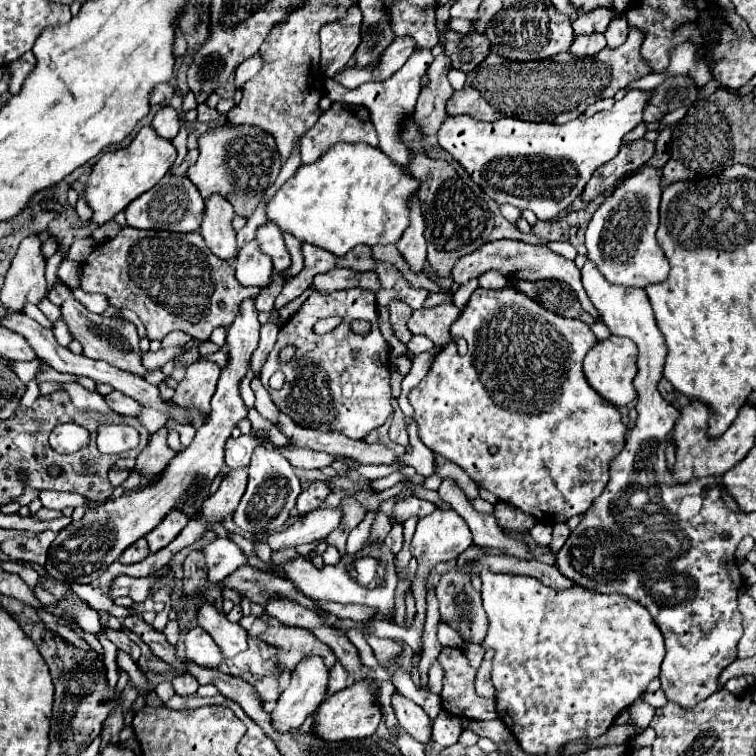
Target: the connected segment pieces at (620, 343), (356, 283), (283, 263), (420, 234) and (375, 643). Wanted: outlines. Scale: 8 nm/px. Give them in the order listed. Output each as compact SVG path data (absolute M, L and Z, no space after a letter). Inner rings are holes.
M610 336L608 340L598 342L584 358L584 374L586 380L590 382L590 386L612 406L628 406L634 398L634 386L632 386L632 378L636 374L636 344L632 340L626 338L618 338L618 336Z
M334 268L326 274L316 274L314 288L324 292L344 290L344 288L366 288L376 294L378 288L382 288L382 282L372 272L354 272L350 268Z
M262 224L256 230L256 240L258 246L262 248L262 252L266 252L272 258L272 264L276 270L288 270L290 268L290 256L284 248L284 240L282 240L282 232L276 224Z
M414 196L410 200L410 226L406 228L402 240L396 244L400 254L412 272L422 272L426 262L426 240L424 240L424 218L420 214L420 200Z
M368 636L368 644L372 646L376 658L384 664L384 660L388 660L392 654L398 652L398 644L392 642L392 640L382 640L382 638L376 638L376 636Z

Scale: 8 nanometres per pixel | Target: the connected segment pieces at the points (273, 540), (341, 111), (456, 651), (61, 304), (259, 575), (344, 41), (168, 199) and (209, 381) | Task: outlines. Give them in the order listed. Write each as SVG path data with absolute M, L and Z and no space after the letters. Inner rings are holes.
M318 508L314 512L308 512L306 516L298 518L286 532L276 532L272 536L256 536L256 540L266 540L272 550L280 550L286 546L298 546L308 544L314 540L326 538L330 532L334 532L342 524L342 508Z
M334 102L326 112L322 112L318 122L314 124L314 128L310 128L310 132L306 132L300 142L302 144L302 164L316 162L320 156L324 156L328 152L328 148L332 148L338 142L350 142L350 144L366 142L370 146L378 144L378 136L376 136L372 122L370 122L370 112L366 108Z
M444 648L440 654L440 666L444 670L442 708L460 718L492 720L498 717L494 698L480 698L474 692L476 670L470 666L466 654L460 648Z
M58 280L52 288L52 304L56 304L62 310L62 320L68 324L70 334L84 346L84 354L92 356L96 360L104 360L112 366L118 366L122 370L128 370L132 374L138 376L146 376L152 370L146 370L142 366L142 350L140 350L140 336L136 332L136 324L124 320L124 318L116 318L116 316L100 316L90 312L84 304L80 304L74 294L72 288L66 286L62 280Z
M252 566L238 568L230 576L226 576L222 580L222 584L226 588L232 588L232 590L248 596L256 604L266 604L266 596L274 596L274 592L278 592L278 596L290 596L290 600L298 600L298 604L306 604L306 608L314 608L316 612L322 612L322 608L318 604L314 604L304 594L296 592L290 586L290 582L284 582L282 578L266 576L266 572L260 572L258 568L252 568Z
M350 6L342 20L334 20L322 26L320 68L326 76L336 74L342 66L346 66L346 62L356 52L360 44L360 24L362 24L360 8Z
M166 174L154 188L150 188L150 192L146 192L146 196L138 196L138 200L132 200L124 210L126 222L132 228L172 230L172 232L196 232L202 220L202 212L204 200L198 188L194 188L190 180L174 174Z
M198 360L188 366L186 378L178 384L174 402L182 406L196 406L202 412L210 412L210 398L216 390L216 380L220 376L220 366L216 362Z

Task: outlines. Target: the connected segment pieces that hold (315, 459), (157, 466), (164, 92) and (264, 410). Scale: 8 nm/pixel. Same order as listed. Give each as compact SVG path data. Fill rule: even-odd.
M278 446L278 450L288 458L288 462L296 468L302 470L314 470L314 468L324 468L330 466L330 462L334 460L330 454L326 452L314 452L308 448L286 448L286 446Z
M160 428L158 432L150 434L150 442L140 452L140 456L136 458L136 466L134 466L134 470L140 472L144 486L150 486L154 482L154 478L158 478L162 474L162 468L166 468L166 464L170 464L170 460L176 454L178 454L178 450L172 450L168 446L166 428Z
M158 84L154 86L154 92L150 94L150 104L164 104L172 96L174 88L170 84Z
M256 376L252 379L252 390L256 394L256 410L270 422L276 422L276 416L278 416L278 408L274 406L270 394L264 390L264 386L260 384L260 378Z

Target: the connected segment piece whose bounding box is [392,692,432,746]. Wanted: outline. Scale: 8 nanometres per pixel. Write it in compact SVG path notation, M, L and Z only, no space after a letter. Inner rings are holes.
M398 692L392 696L392 706L394 706L394 712L396 712L400 726L414 740L420 740L424 746L428 746L432 742L432 720L430 720L430 716L426 716L426 712L422 712L422 708L418 704L406 700Z

